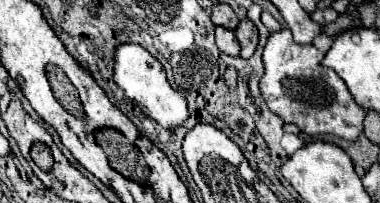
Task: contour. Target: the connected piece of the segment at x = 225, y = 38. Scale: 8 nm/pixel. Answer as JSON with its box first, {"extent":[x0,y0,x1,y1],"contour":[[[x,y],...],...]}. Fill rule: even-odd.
{"extent":[215,26,239,56],"contour":[[[217,26],[215,28],[215,38],[217,38],[217,48],[223,54],[227,54],[227,56],[239,56],[239,42],[237,42],[233,30]]]}

